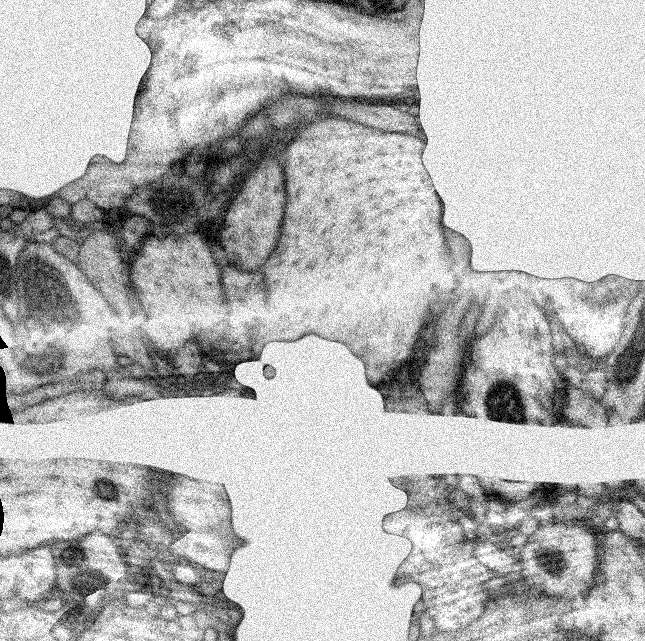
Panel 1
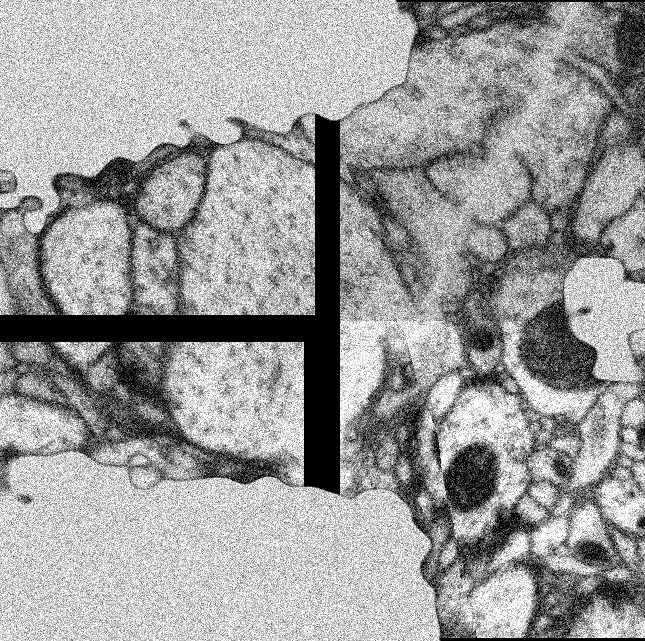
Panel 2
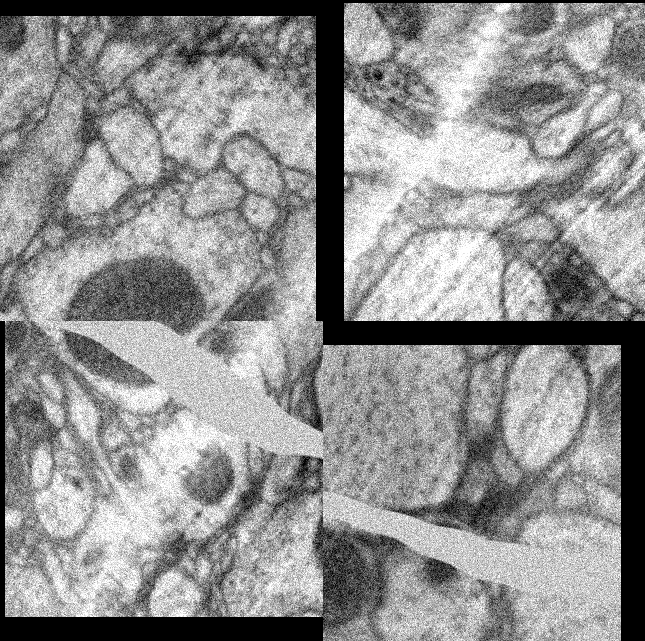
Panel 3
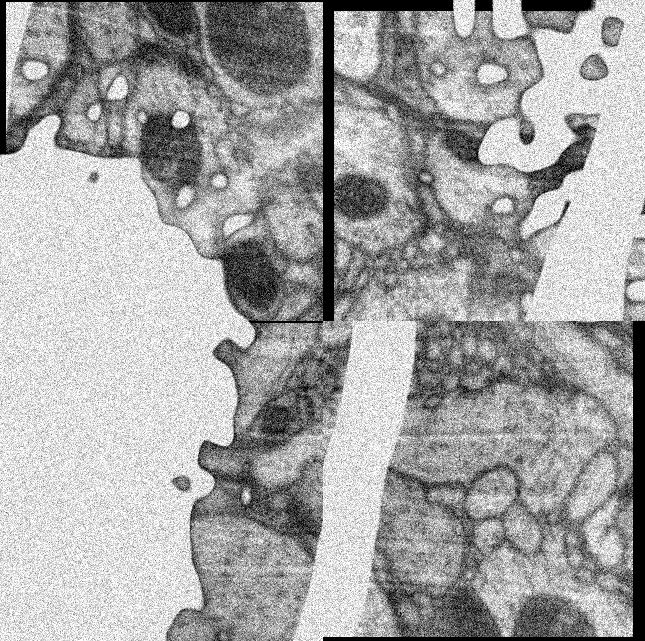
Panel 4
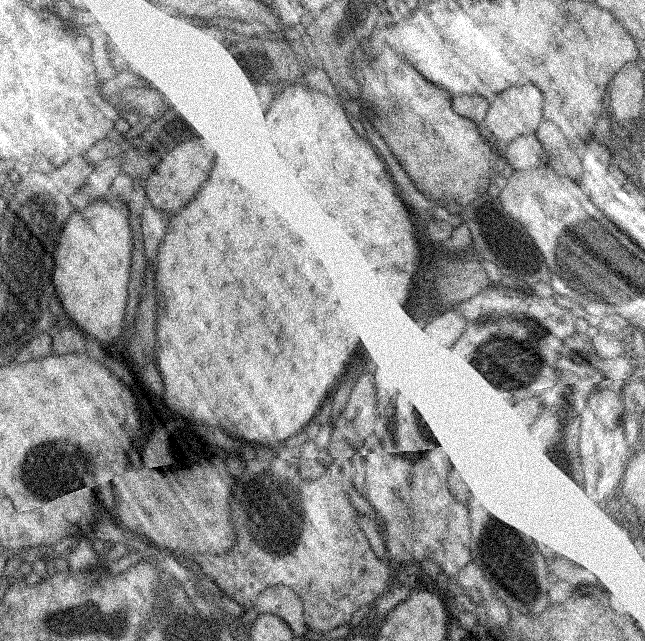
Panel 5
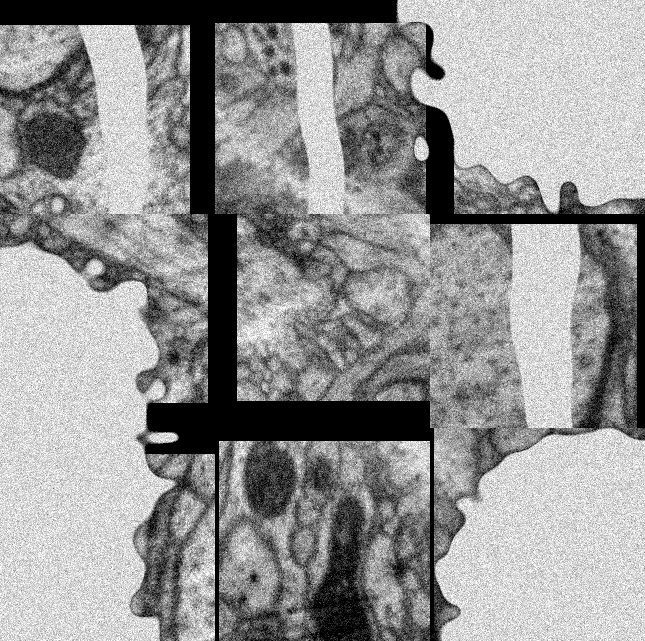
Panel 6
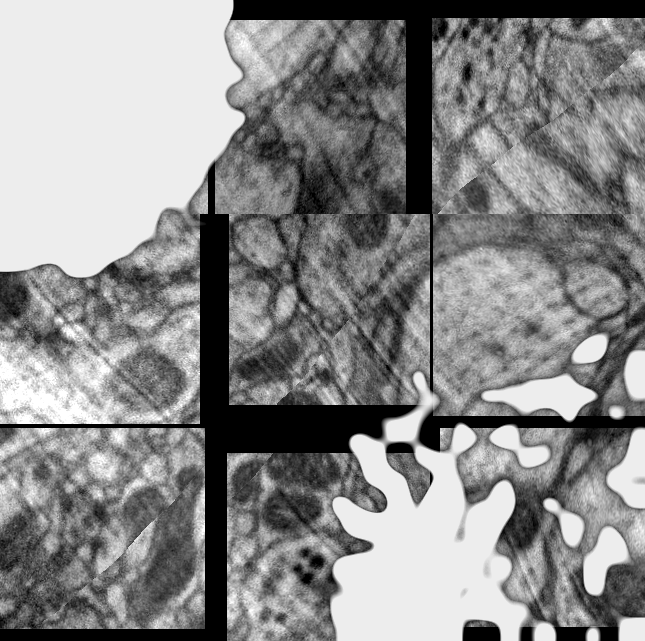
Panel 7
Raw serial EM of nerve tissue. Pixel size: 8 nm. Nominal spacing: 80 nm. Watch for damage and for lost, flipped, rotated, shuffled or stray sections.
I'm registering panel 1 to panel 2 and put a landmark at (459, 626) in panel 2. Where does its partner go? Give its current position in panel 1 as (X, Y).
(547, 600)

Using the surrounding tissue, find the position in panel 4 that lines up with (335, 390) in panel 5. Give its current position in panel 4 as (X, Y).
(47, 90)

